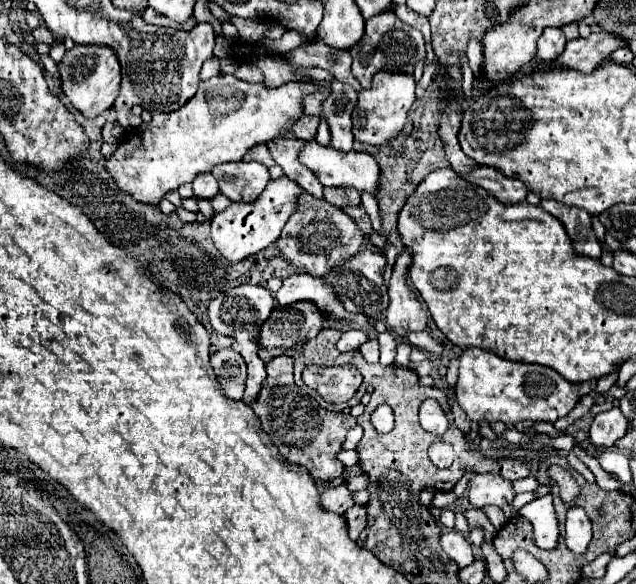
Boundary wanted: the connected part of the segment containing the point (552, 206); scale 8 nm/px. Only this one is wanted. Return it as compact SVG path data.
M543 199L539 207L551 213L553 217L561 219L577 253L583 253L587 257L601 257L601 245L593 233L591 215L587 211L577 209L573 205L561 205L559 201L551 201L551 199L549 201Z

